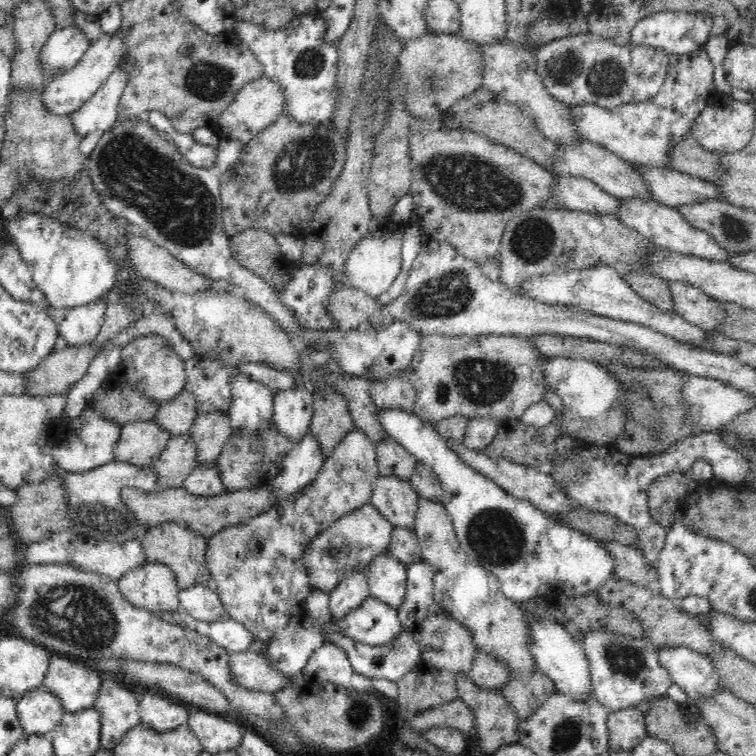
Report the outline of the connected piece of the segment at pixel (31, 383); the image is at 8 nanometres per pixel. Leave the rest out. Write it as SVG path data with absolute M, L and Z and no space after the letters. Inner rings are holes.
M97 342L84 346L67 345L62 350L52 351L34 370L26 374L24 395L42 397L68 393L75 382L84 378L97 351Z

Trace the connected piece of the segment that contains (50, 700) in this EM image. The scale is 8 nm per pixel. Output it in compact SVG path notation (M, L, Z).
M44 685L26 693L17 701L17 716L26 734L49 733L62 718L65 709L58 697Z

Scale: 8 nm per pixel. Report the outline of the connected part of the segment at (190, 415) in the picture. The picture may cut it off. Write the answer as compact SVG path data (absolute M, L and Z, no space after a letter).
M182 389L172 400L159 404L155 421L171 435L178 436L190 432L197 414L194 393Z

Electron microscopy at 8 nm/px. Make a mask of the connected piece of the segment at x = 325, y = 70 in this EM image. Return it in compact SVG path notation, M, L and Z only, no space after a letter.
M295 15L290 24L282 30L268 30L256 23L236 19L233 35L238 36L253 51L256 59L261 62L263 76L272 79L284 91L284 113L298 124L318 124L330 120L336 110L336 102L340 98L338 89L338 48L336 43L328 43L324 39L326 19L319 15Z

